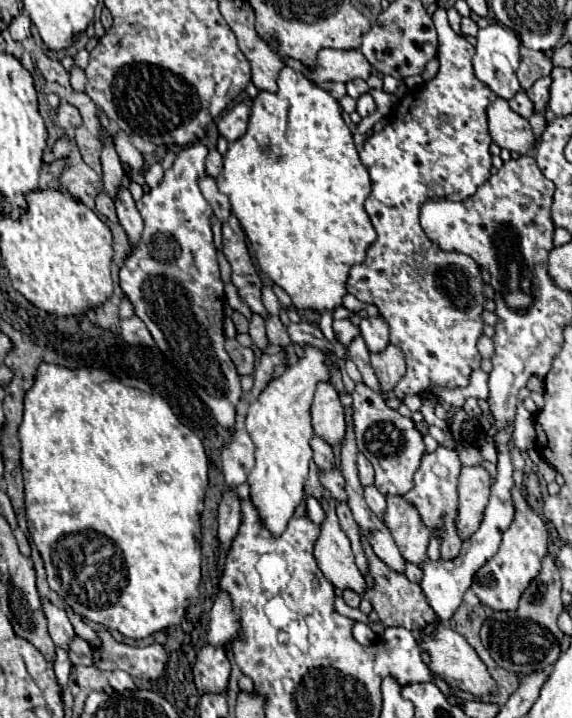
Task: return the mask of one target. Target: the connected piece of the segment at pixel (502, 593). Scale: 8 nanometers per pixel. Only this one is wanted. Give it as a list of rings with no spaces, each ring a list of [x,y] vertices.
[[[517,485],[511,489],[511,495],[513,495],[515,511],[517,511],[515,519],[513,519],[511,527],[503,533],[503,541],[501,541],[501,547],[499,547],[497,555],[475,573],[473,585],[471,585],[473,593],[481,599],[481,603],[491,607],[493,611],[517,609],[519,597],[523,595],[523,591],[527,589],[531,579],[539,573],[541,559],[549,551],[545,523],[531,511],[531,507],[527,505],[525,495],[517,489]]]

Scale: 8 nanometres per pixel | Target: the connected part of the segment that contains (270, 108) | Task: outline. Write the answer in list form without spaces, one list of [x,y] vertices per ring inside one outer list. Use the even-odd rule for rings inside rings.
[[[285,67],[281,73],[279,73],[279,79],[277,79],[277,85],[279,85],[279,91],[277,93],[267,93],[267,91],[261,91],[255,99],[253,99],[253,107],[251,107],[251,119],[249,119],[249,129],[247,133],[233,141],[225,153],[225,165],[223,165],[223,171],[217,175],[217,185],[219,185],[219,191],[225,193],[231,201],[231,211],[233,215],[239,219],[241,227],[245,229],[247,237],[249,237],[249,243],[251,243],[251,249],[257,257],[257,263],[261,267],[261,271],[275,283],[279,285],[291,299],[293,299],[293,305],[297,309],[317,309],[317,311],[325,311],[325,309],[335,309],[341,305],[341,299],[343,295],[347,293],[345,291],[345,281],[347,281],[347,275],[349,275],[349,269],[353,265],[359,265],[365,261],[365,253],[369,249],[369,245],[375,241],[377,233],[365,213],[365,199],[369,197],[371,193],[371,179],[369,179],[369,173],[365,169],[365,165],[361,163],[359,155],[357,155],[357,149],[355,149],[355,143],[353,143],[353,135],[349,131],[349,127],[345,125],[343,117],[341,117],[341,107],[339,103],[321,87],[317,87],[315,83],[311,83],[307,77],[303,77],[301,71],[295,71],[291,67]]]

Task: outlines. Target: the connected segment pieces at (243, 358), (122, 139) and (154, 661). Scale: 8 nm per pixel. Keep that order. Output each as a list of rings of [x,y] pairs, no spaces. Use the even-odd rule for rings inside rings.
[[[225,339],[225,351],[229,353],[231,361],[235,363],[239,375],[253,375],[253,361],[255,361],[255,357],[253,357],[251,349],[239,345],[237,339]]]
[[[121,129],[115,131],[115,151],[121,159],[121,165],[127,177],[131,177],[131,173],[145,173],[143,155],[133,147],[129,137]]]
[[[109,631],[99,633],[103,647],[93,649],[95,665],[99,669],[121,669],[135,679],[159,679],[167,664],[167,651],[163,645],[153,643],[149,647],[131,647],[117,643]]]

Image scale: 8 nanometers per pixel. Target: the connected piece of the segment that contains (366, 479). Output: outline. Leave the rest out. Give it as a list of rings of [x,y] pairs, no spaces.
[[[359,453],[357,467],[359,467],[359,479],[361,479],[361,485],[373,485],[373,479],[375,479],[373,465],[367,461],[367,457],[363,457],[363,453]]]

